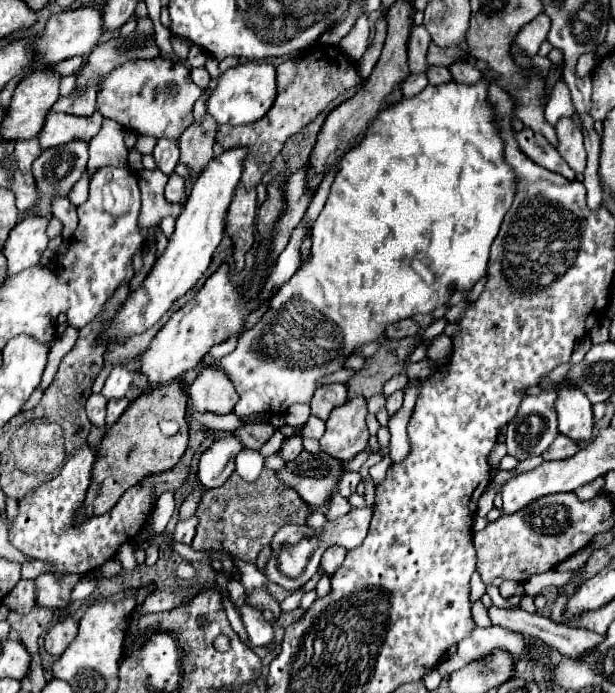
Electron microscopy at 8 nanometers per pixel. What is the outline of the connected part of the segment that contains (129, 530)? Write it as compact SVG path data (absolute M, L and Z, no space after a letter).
M83 442L73 450L59 476L37 486L31 494L25 494L17 504L19 512L9 528L9 542L27 556L33 556L51 566L51 574L57 578L65 574L85 574L93 572L111 560L119 546L131 542L145 524L145 514L153 508L153 486L155 476L145 476L139 484L129 488L129 496L121 496L119 504L111 512L101 516L85 518L81 524L75 520L75 514L85 504L85 494L91 482L91 472L95 464L95 450L89 442Z

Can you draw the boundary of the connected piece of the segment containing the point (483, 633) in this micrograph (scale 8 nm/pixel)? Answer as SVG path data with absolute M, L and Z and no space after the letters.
M475 626L473 632L459 642L459 650L457 654L445 654L439 664L437 664L437 670L447 676L449 672L457 670L457 668L463 668L465 664L477 660L477 658L483 658L487 656L493 646L497 648L507 648L513 658L521 658L525 654L537 654L537 650L531 650L527 644L525 644L525 638L523 634L519 632L511 632L511 630L503 630L501 626L491 626L491 628L479 628Z

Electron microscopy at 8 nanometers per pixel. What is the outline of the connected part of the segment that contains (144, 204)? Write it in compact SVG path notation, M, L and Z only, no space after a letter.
M141 170L139 172L139 188L141 188L141 209L138 223L146 227L146 220L161 220L163 216L179 216L181 208L171 204L163 196L163 188L167 184L167 176L161 170Z

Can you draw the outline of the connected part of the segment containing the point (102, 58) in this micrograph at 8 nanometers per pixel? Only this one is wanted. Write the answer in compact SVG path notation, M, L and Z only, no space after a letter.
M139 18L137 28L125 38L125 36L113 36L109 40L103 40L101 44L97 44L97 48L89 54L83 70L77 74L75 80L75 90L69 96L61 96L53 110L57 112L67 112L67 114L75 114L75 116L91 116L95 112L95 104L97 104L97 92L99 92L99 82L109 76L115 68L119 68L125 62L131 60L139 60L139 58L157 58L159 56L159 46L155 42L155 30L153 30L153 22L151 18Z

